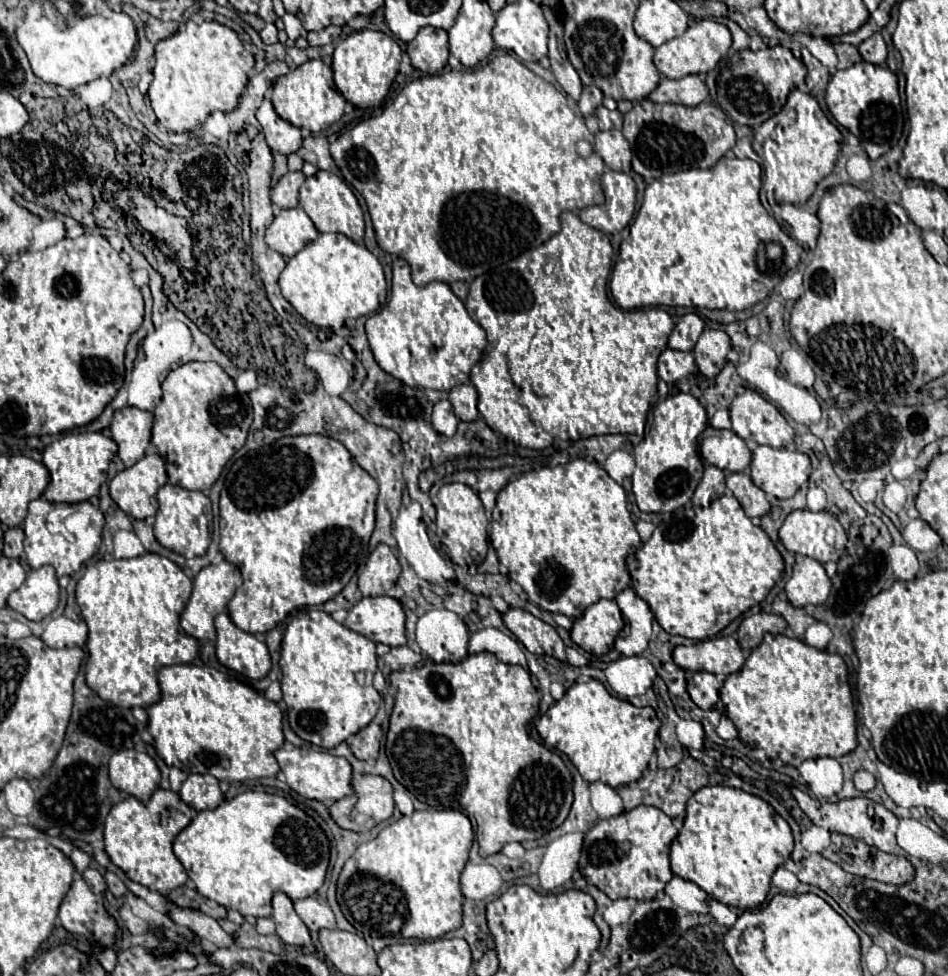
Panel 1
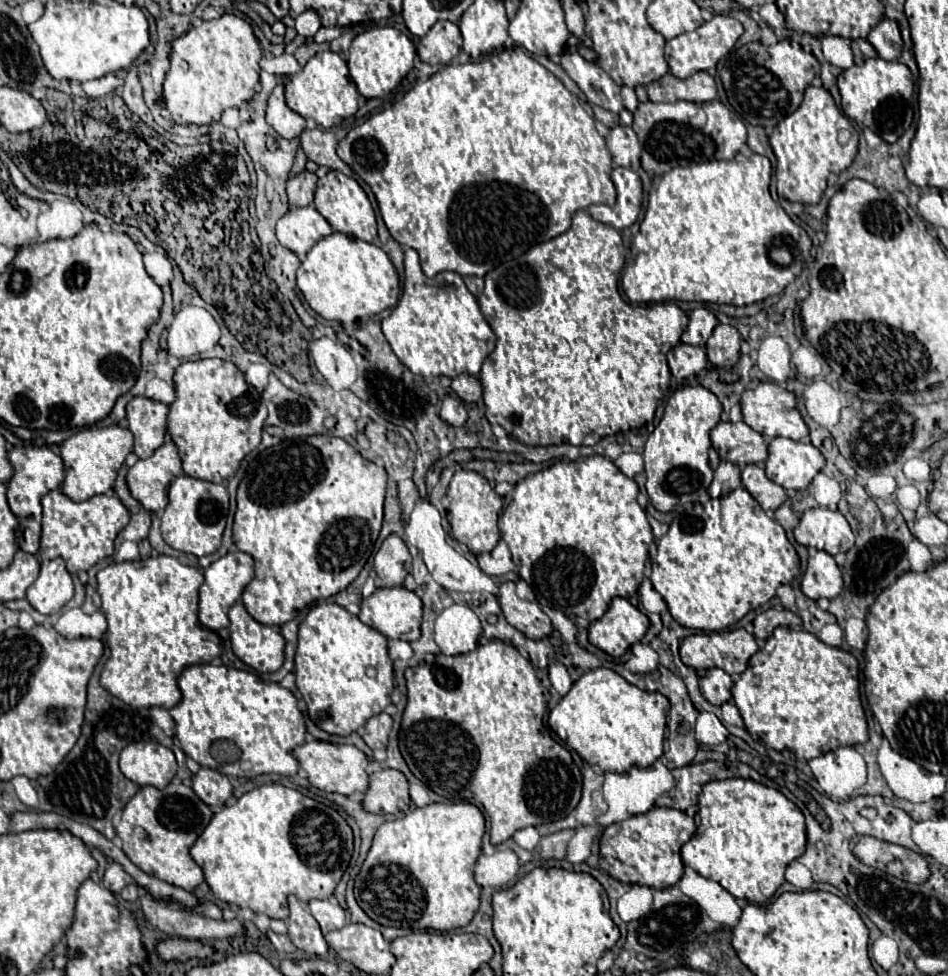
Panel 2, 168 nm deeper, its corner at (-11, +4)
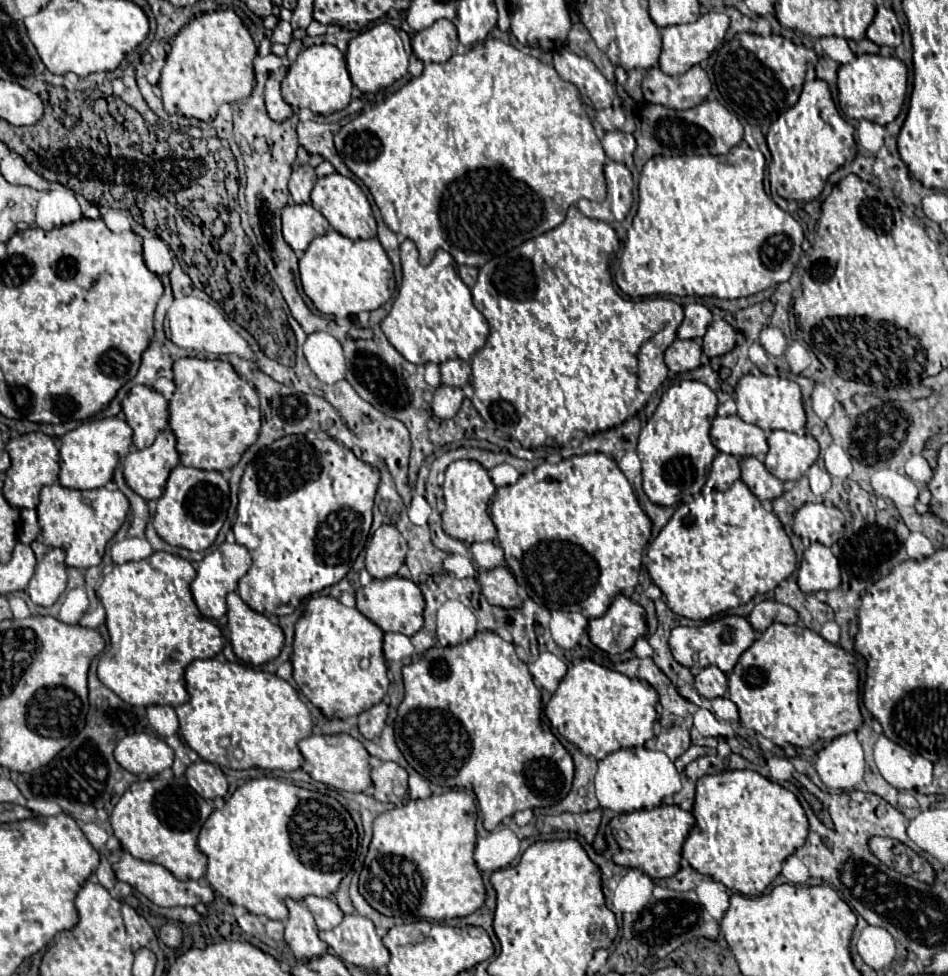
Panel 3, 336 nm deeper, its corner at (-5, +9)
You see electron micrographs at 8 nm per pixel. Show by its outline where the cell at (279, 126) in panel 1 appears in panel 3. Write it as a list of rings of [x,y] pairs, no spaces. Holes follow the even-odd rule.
[[[280,68],[276,74],[272,74],[266,82],[266,92],[264,92],[268,116],[276,122],[282,122],[282,120],[292,116],[292,108],[280,96],[280,82],[282,82],[284,76],[286,76],[286,68]]]

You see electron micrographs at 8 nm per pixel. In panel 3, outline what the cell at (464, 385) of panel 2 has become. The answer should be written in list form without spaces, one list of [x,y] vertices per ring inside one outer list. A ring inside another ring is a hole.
[[[454,358],[454,360],[446,360],[440,364],[440,382],[446,386],[458,386],[464,388],[470,380],[470,364]]]

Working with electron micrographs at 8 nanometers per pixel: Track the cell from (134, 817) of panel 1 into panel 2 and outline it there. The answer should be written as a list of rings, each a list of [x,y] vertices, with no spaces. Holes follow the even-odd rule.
[[[168,783],[162,791],[156,787],[142,787],[126,803],[120,823],[116,825],[116,835],[122,839],[122,851],[144,873],[186,891],[194,891],[204,881],[204,875],[190,857],[190,845],[198,839],[210,819],[210,807],[198,799],[192,787],[182,783]]]

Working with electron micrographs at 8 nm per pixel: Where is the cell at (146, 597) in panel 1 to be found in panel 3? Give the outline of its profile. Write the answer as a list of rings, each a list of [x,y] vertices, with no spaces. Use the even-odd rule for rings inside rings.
[[[154,552],[146,560],[118,564],[104,576],[104,582],[98,588],[98,598],[106,608],[106,626],[110,632],[110,650],[100,656],[98,678],[104,686],[116,692],[124,702],[132,706],[150,706],[150,704],[168,704],[180,706],[188,700],[184,670],[196,658],[214,658],[222,652],[226,638],[216,622],[204,618],[194,604],[190,582],[194,580],[194,566],[178,556],[168,552]]]

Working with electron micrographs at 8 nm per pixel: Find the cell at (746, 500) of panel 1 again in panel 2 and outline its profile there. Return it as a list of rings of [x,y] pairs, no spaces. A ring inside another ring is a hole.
[[[748,465],[742,469],[742,485],[760,503],[764,511],[776,511],[786,501],[786,489],[770,481],[762,467]]]

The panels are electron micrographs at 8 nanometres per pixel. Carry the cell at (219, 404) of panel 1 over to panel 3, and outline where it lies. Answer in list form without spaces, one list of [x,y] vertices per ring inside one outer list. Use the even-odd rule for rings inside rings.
[[[180,358],[174,364],[176,392],[170,400],[170,430],[176,434],[180,462],[200,470],[226,470],[240,462],[240,456],[256,442],[260,434],[260,400],[256,390],[242,380],[236,370],[222,360]]]

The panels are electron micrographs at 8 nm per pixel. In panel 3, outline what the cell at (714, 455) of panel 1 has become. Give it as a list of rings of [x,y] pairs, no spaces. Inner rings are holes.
[[[716,416],[710,428],[712,444],[736,458],[760,456],[768,452],[766,436],[756,424],[748,424],[738,416]]]

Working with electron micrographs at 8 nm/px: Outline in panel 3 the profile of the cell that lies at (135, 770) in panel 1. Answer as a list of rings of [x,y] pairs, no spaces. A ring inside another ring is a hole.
[[[145,731],[132,732],[118,742],[114,758],[132,774],[154,776],[172,766],[174,750],[160,736]]]

